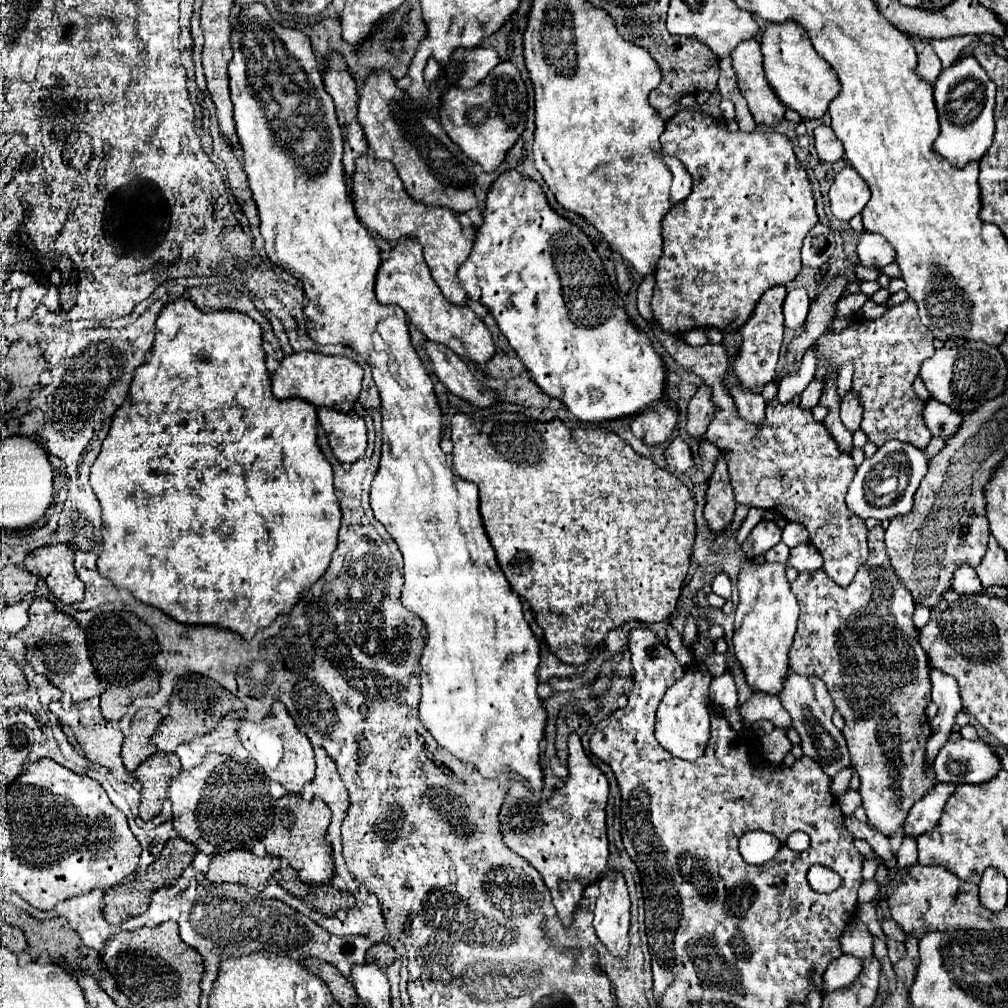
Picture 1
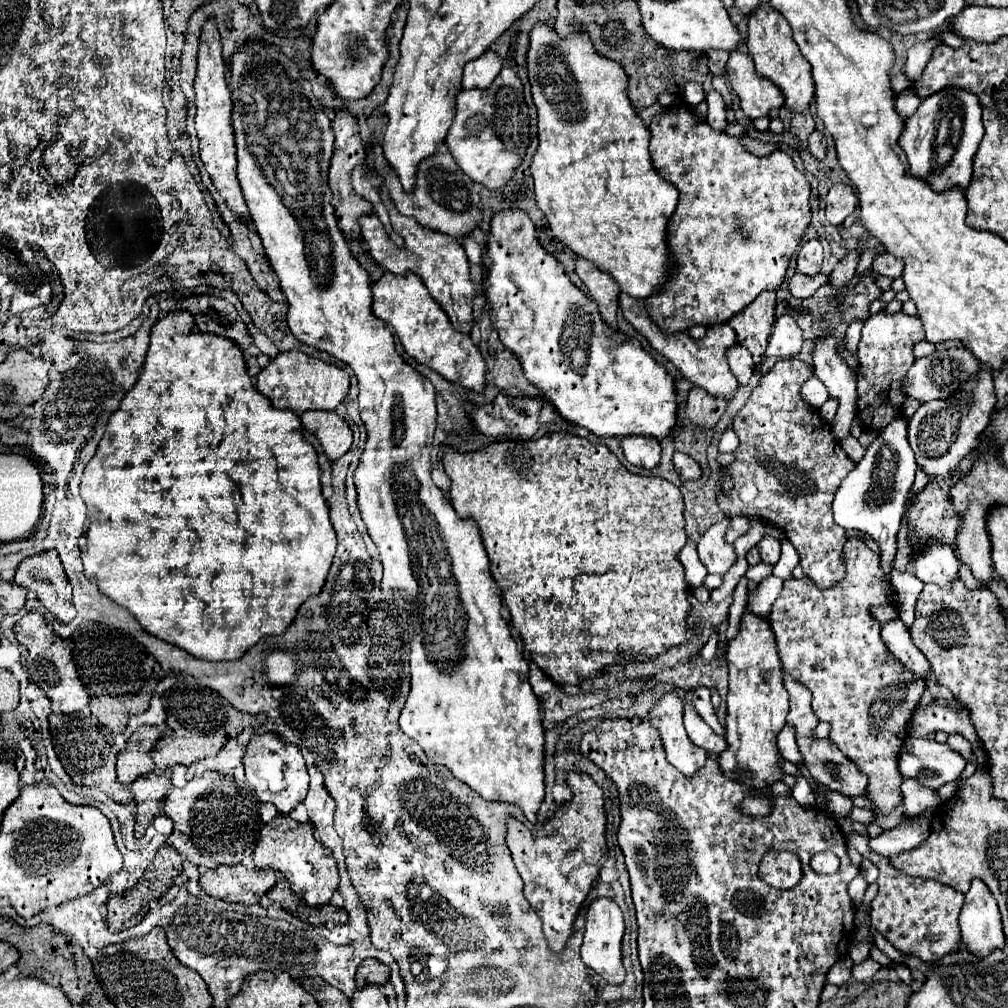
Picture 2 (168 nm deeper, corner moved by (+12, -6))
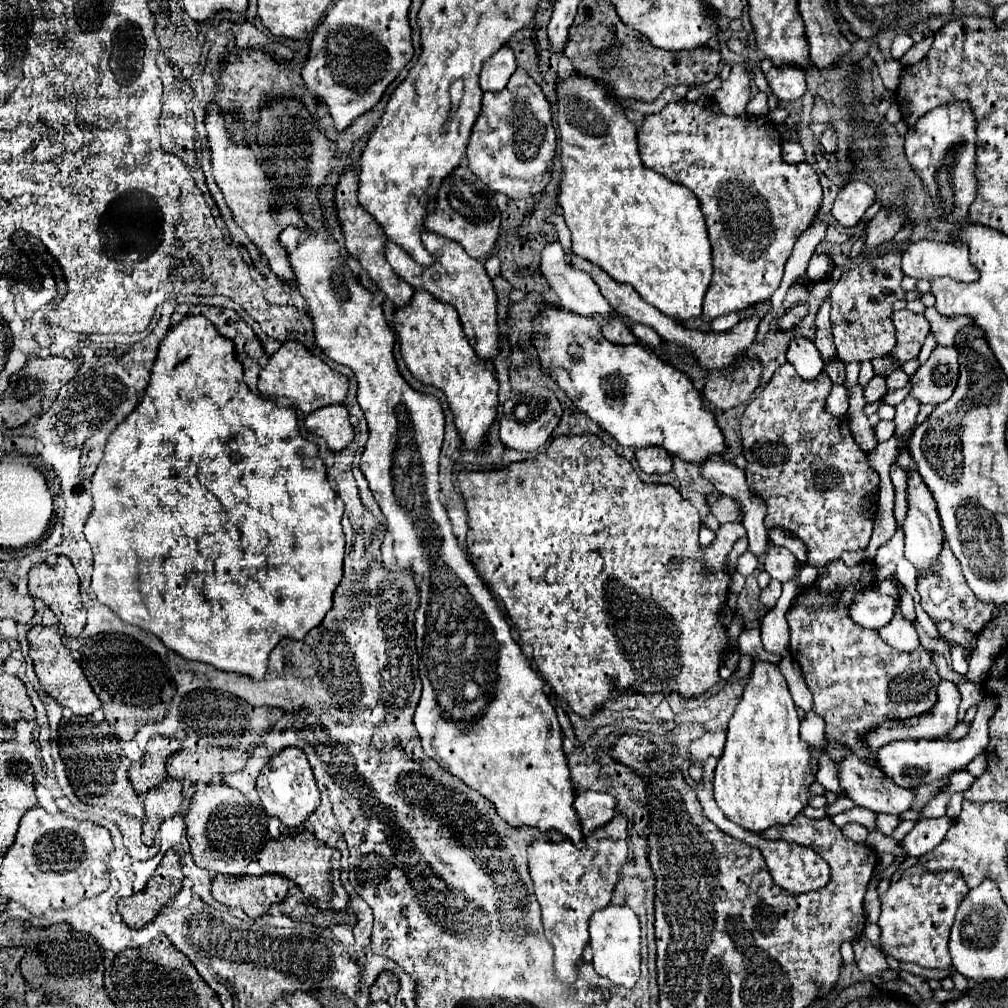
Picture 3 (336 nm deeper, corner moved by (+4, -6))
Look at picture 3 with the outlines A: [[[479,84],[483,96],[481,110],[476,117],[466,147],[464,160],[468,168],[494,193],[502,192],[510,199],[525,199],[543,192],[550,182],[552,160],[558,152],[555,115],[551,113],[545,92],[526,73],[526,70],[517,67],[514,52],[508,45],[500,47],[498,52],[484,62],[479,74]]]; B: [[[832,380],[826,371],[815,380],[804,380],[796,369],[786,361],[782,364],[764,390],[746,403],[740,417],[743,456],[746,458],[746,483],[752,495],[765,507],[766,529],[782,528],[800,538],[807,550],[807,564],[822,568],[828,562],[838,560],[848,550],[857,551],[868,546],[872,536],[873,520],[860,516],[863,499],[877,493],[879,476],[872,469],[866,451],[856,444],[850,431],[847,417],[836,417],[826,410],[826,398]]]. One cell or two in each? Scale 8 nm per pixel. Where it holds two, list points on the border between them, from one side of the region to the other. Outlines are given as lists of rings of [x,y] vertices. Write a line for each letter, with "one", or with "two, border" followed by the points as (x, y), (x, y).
A: two, border (517, 67), (501, 90), (487, 90), (483, 92)
B: one

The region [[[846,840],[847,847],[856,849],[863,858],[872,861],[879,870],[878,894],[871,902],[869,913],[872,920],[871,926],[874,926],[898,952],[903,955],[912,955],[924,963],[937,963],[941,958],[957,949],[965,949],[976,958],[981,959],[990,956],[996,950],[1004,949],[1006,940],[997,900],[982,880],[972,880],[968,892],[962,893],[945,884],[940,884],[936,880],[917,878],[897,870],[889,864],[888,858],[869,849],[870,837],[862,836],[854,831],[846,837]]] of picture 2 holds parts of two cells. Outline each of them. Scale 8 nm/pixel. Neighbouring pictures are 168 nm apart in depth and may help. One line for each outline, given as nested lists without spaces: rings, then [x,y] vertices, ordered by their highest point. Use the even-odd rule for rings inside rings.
[[[853,832],[846,837],[847,847],[856,849],[863,858],[872,861],[879,870],[878,894],[872,900],[870,918],[876,928],[903,955],[912,955],[924,963],[937,963],[950,952],[960,949],[958,915],[965,893],[936,880],[904,874],[889,864],[889,859],[869,849],[870,837]]]
[[[980,879],[972,880],[970,889],[965,892],[963,906],[960,909],[960,915],[958,915],[958,925],[960,927],[960,949],[965,949],[976,958],[983,959],[990,956],[996,950],[1004,949],[1006,945],[997,900],[988,886]]]

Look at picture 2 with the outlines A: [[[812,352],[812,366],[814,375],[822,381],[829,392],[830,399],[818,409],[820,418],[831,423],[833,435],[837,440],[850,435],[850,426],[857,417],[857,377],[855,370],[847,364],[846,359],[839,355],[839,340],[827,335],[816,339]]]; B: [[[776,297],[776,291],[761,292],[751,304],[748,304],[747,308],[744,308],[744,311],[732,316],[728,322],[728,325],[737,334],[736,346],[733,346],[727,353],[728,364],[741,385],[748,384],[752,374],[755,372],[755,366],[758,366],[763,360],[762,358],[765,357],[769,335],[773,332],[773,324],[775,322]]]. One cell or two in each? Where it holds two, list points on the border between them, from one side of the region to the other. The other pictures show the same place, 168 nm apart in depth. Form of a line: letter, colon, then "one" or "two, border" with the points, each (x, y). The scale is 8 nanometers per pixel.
A: two, border (830, 399), (834, 398), (837, 401), (835, 414), (830, 420), (831, 422)
B: two, border (737, 343), (748, 350), (754, 366)

